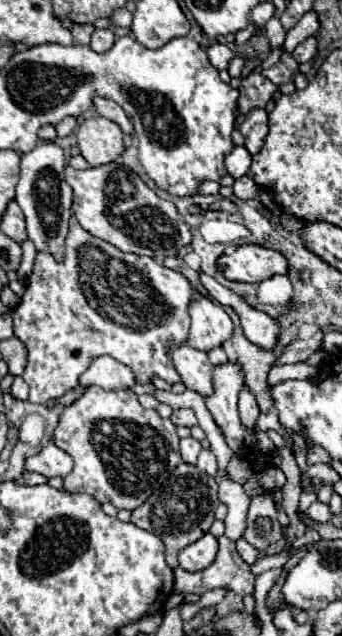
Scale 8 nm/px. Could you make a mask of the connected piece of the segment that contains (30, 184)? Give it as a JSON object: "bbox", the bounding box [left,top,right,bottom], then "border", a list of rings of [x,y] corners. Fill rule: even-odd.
{"bbox":[16,140,72,260],"border":[[[40,140],[38,146],[22,156],[20,182],[16,186],[16,202],[26,216],[28,238],[36,250],[50,252],[56,260],[64,258],[64,238],[68,232],[68,218],[72,214],[72,188],[64,182],[66,156],[64,150],[50,140]]]}

